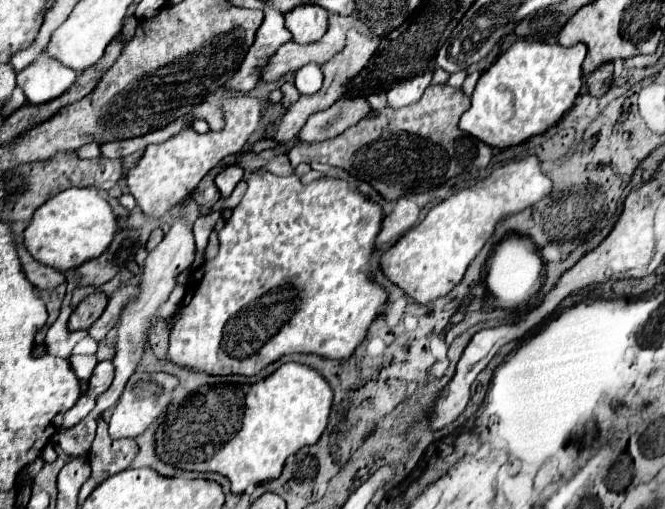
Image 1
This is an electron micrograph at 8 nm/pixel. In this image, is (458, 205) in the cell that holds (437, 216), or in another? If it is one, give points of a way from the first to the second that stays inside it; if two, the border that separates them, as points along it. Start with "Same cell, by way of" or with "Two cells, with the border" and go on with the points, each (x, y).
Same cell, by way of (447, 211)

